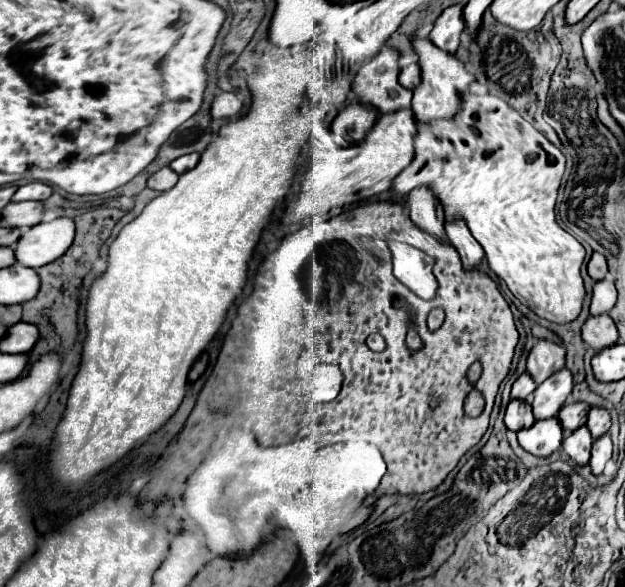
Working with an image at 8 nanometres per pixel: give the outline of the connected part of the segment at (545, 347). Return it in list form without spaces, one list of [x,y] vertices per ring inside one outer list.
[[[537,342],[527,358],[527,374],[535,380],[535,384],[545,382],[551,374],[559,372],[565,366],[565,350],[553,342]]]

